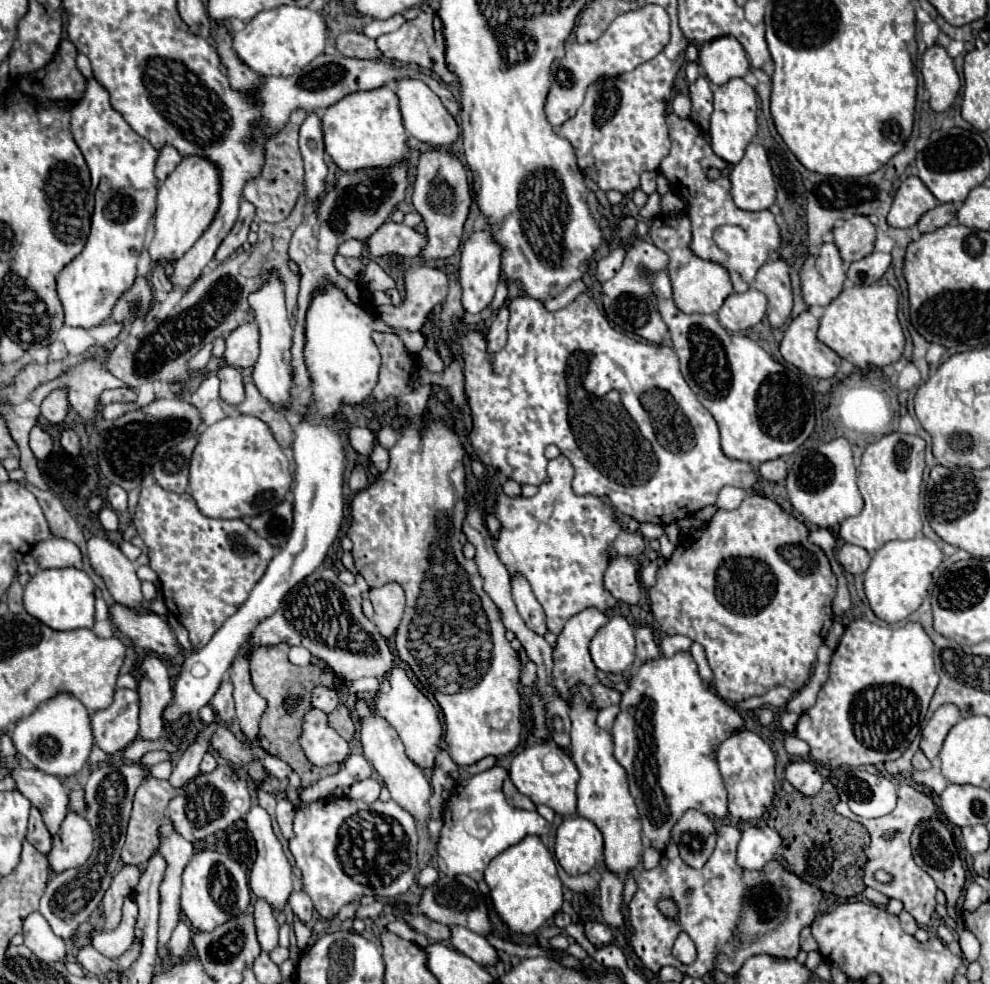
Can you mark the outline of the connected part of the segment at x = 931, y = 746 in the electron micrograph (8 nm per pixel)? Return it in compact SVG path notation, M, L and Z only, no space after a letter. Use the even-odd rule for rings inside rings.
M947 703L947 705L941 705L933 717L929 719L929 723L925 725L923 729L923 739L921 739L921 751L925 753L925 757L929 761L935 761L941 747L943 747L943 741L947 737L947 733L951 731L951 727L961 719L961 713L955 705Z

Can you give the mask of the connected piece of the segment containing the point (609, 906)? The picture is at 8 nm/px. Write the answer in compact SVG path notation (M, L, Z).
M603 871L603 879L599 883L599 889L601 889L599 907L601 907L605 923L609 923L613 927L621 927L623 925L623 913L619 911L619 905L621 905L623 881L617 875Z

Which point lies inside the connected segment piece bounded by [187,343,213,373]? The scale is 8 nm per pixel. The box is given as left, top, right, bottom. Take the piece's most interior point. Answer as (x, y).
(199, 362)

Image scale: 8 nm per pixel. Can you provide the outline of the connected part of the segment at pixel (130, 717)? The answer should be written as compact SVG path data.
M117 689L107 709L91 715L95 743L109 755L129 747L139 731L139 695L131 689Z

